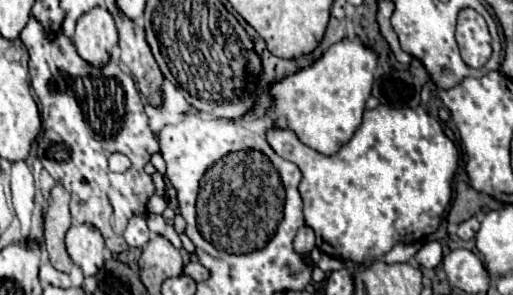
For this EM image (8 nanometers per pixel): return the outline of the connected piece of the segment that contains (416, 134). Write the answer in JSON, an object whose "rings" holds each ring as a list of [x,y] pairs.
{"rings":[[[378,105],[376,109],[366,109],[364,111],[364,119],[362,119],[362,125],[358,129],[358,133],[334,155],[326,157],[326,155],[320,155],[318,151],[310,149],[308,145],[304,145],[298,135],[292,131],[292,129],[280,129],[280,127],[268,127],[266,129],[266,139],[270,143],[270,147],[280,155],[284,157],[286,161],[294,163],[300,171],[302,171],[302,181],[298,185],[298,191],[302,195],[302,201],[304,201],[304,221],[310,229],[314,229],[316,233],[316,247],[334,257],[334,259],[340,259],[340,261],[346,261],[346,259],[352,259],[352,261],[378,261],[382,259],[384,253],[388,253],[392,249],[394,243],[420,243],[422,237],[434,233],[442,221],[442,215],[450,203],[450,195],[452,195],[452,177],[456,173],[456,167],[458,167],[458,149],[454,147],[454,143],[444,135],[444,131],[440,129],[440,123],[428,113],[424,111],[424,107],[414,107],[414,109],[392,109],[392,107],[386,107],[386,105]]]}

